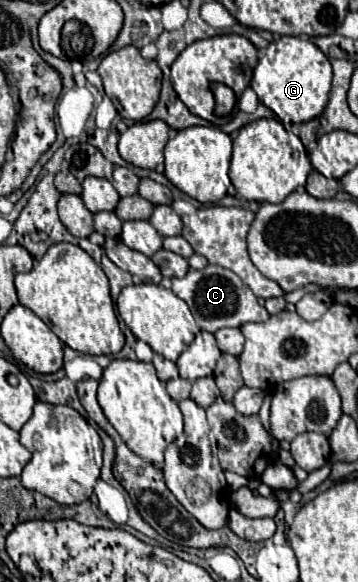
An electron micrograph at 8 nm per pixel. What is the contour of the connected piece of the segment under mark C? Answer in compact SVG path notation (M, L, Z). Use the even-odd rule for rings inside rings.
M208 265L202 271L190 269L186 273L186 277L172 279L172 291L180 299L186 301L198 327L204 331L210 331L210 333L216 333L222 327L240 327L248 321L262 323L270 317L268 311L264 309L264 305L260 305L258 299L254 297L250 287L246 287L246 283L236 273L232 273L230 269L224 269L220 265Z

